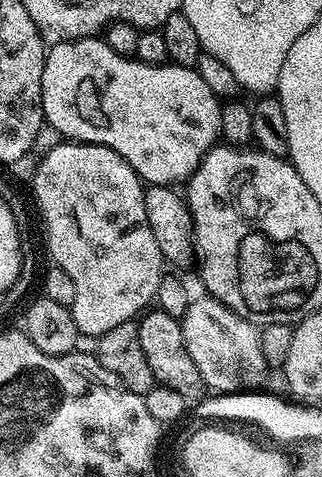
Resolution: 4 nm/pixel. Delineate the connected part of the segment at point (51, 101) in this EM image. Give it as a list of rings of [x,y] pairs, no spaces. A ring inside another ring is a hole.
[[[99,36],[63,41],[47,50],[42,71],[42,107],[45,122],[64,136],[61,138],[110,147],[122,155],[122,159],[134,167],[140,180],[149,186],[172,187],[177,184],[175,181],[187,182],[220,137],[221,98],[206,87],[196,69],[171,63],[147,65],[131,57],[122,57]]]

